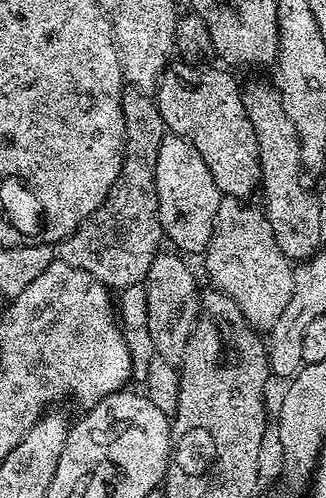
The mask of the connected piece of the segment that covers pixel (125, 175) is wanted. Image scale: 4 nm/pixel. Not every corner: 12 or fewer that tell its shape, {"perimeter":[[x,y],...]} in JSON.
{"perimeter":[[150,95],[121,96],[125,159],[60,261],[117,292],[162,249]]}

